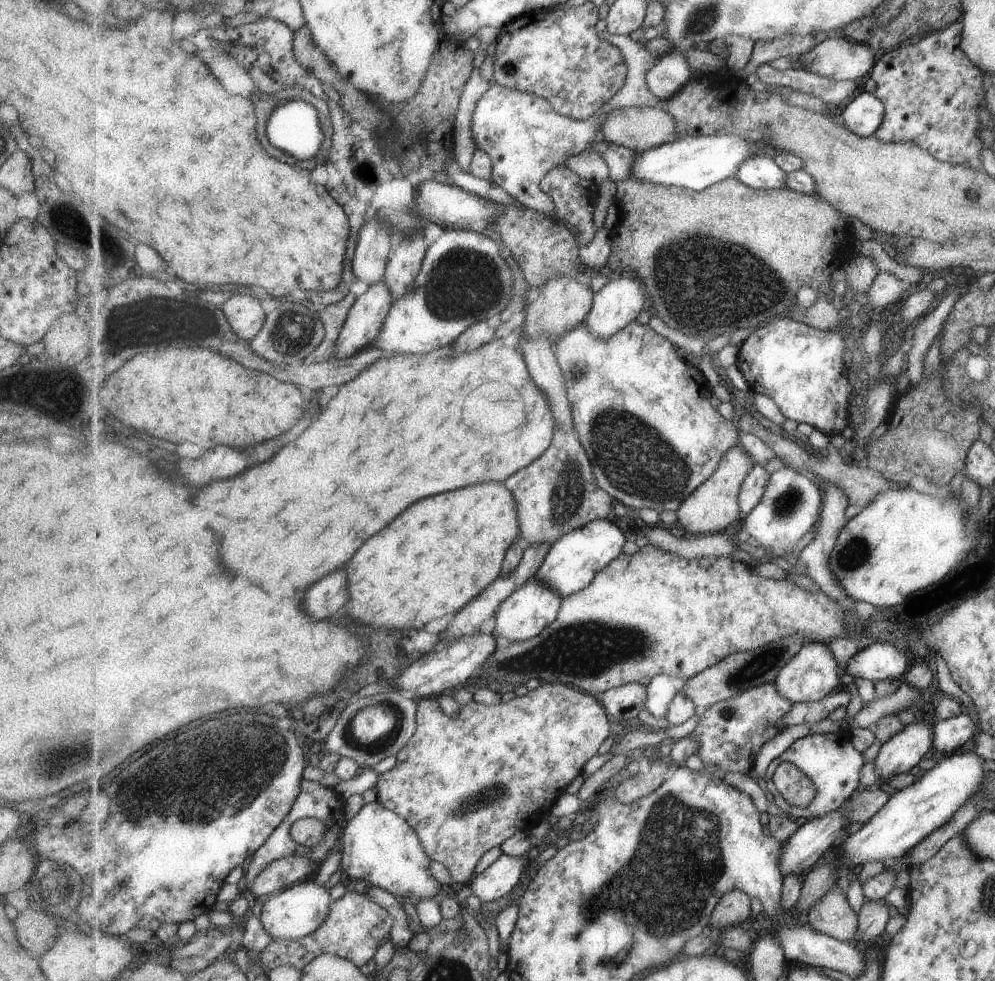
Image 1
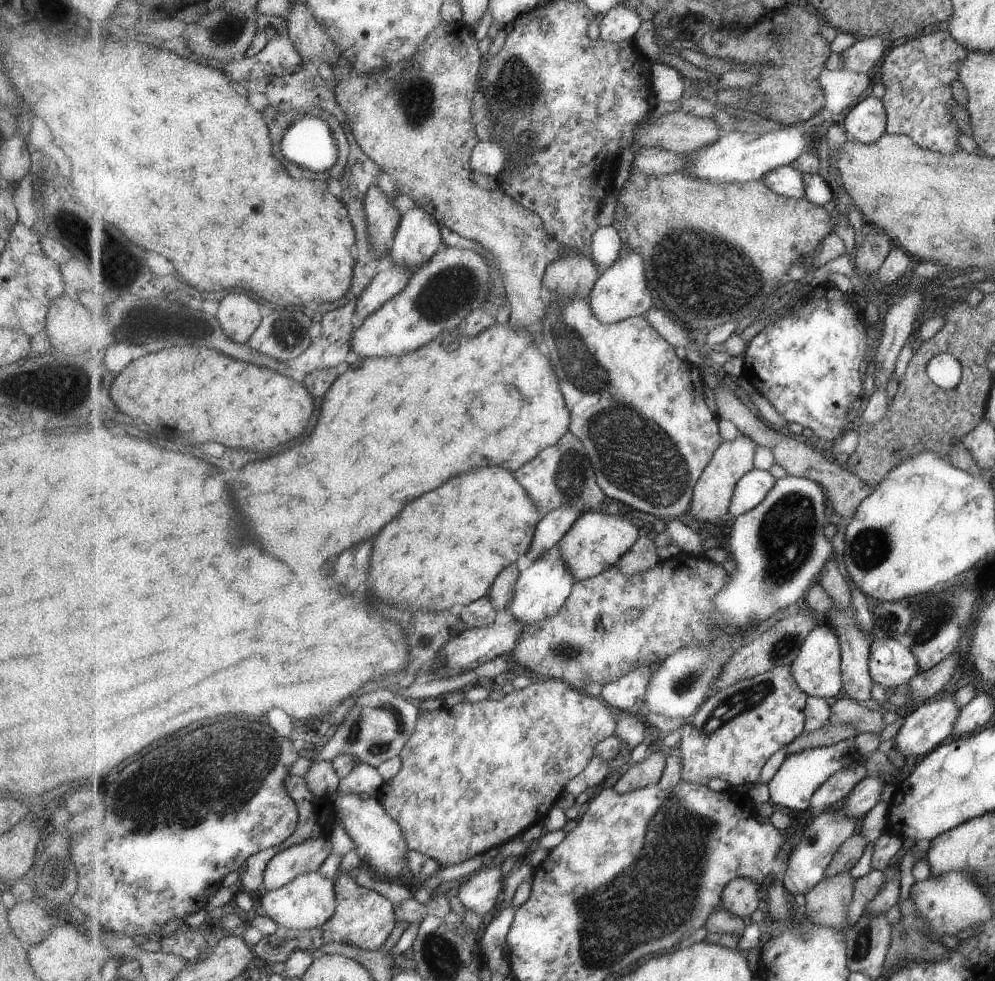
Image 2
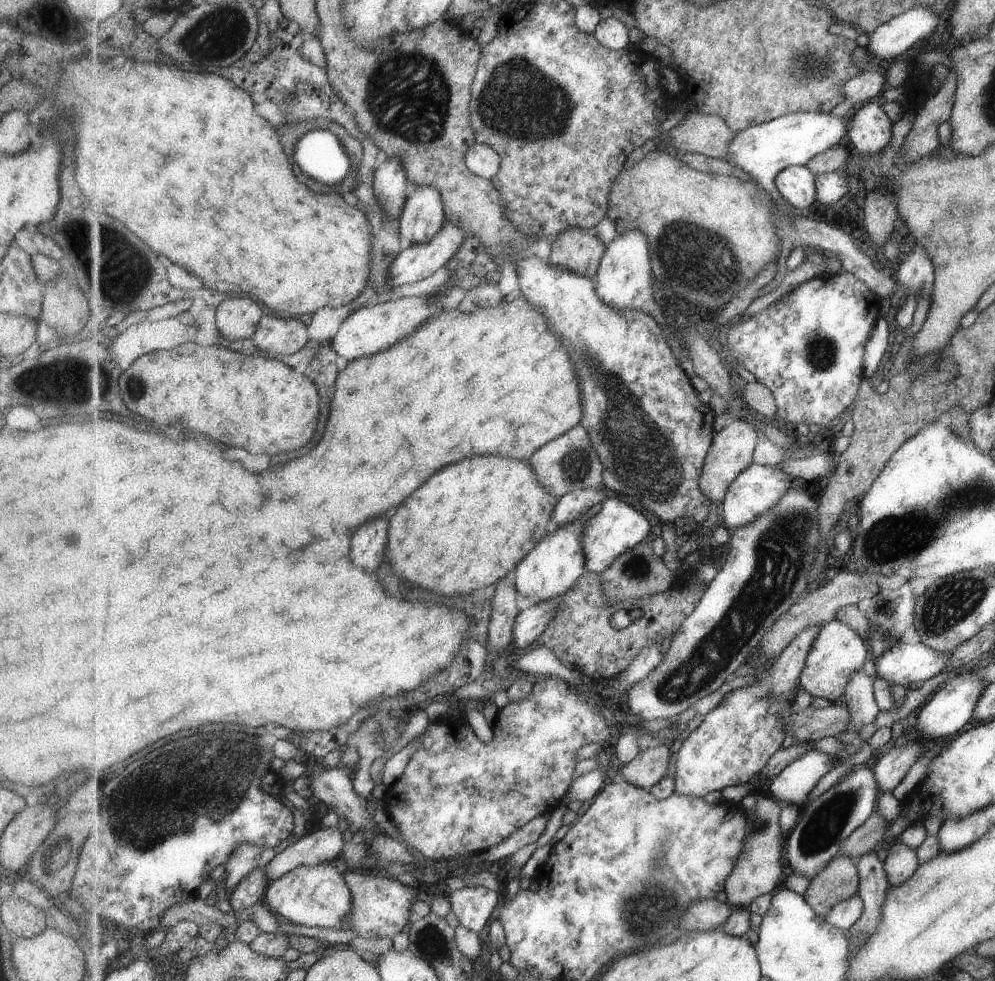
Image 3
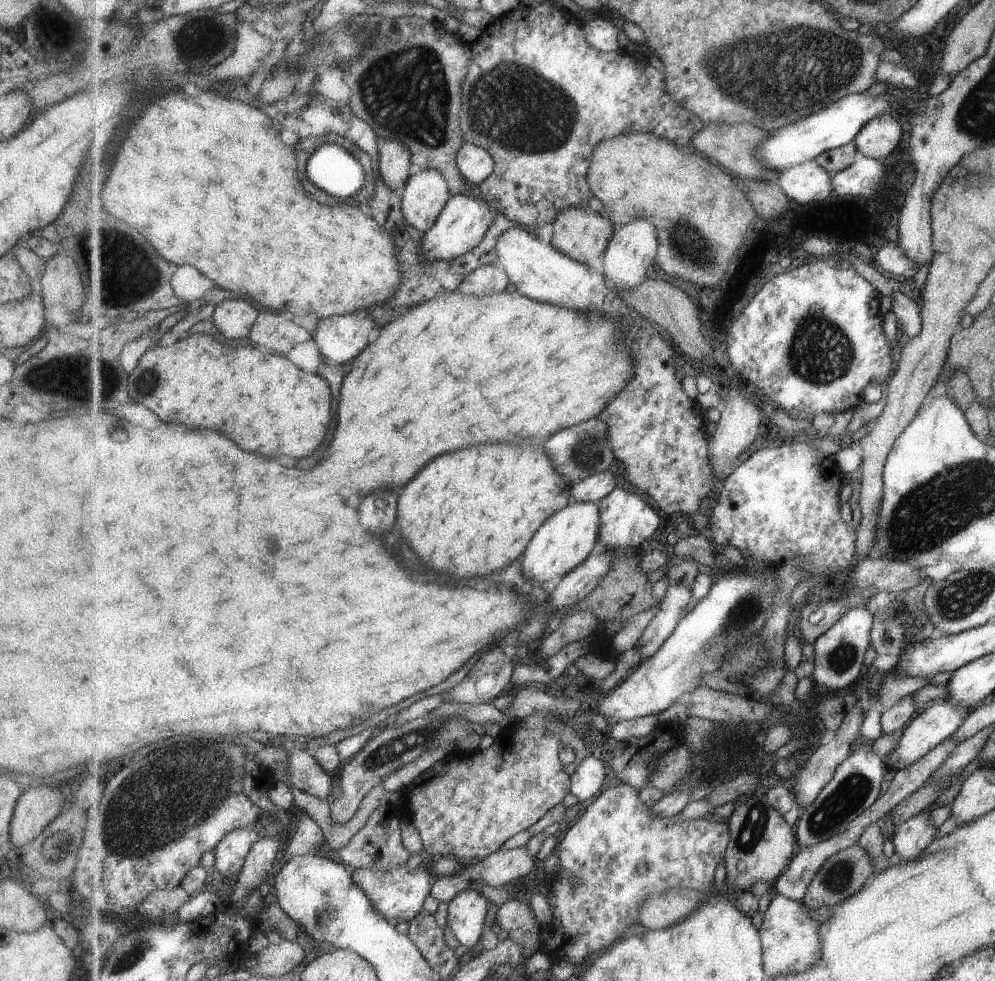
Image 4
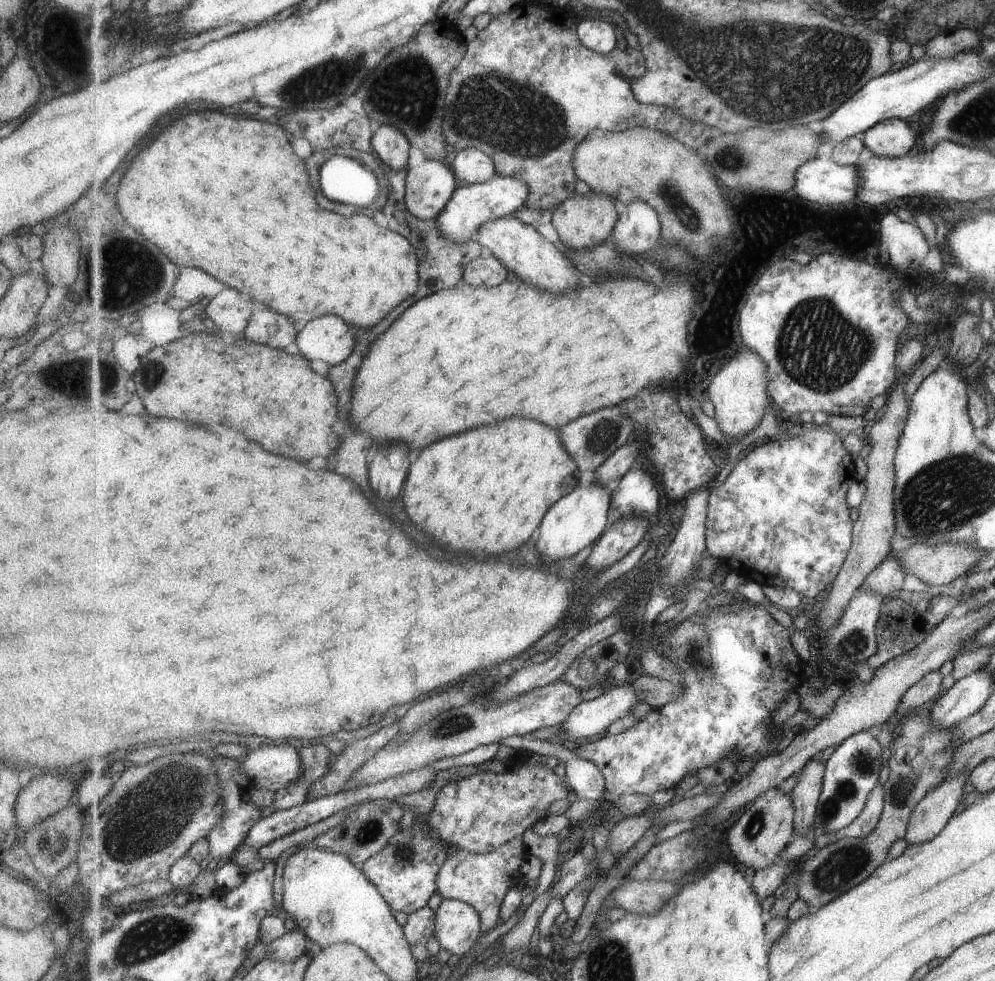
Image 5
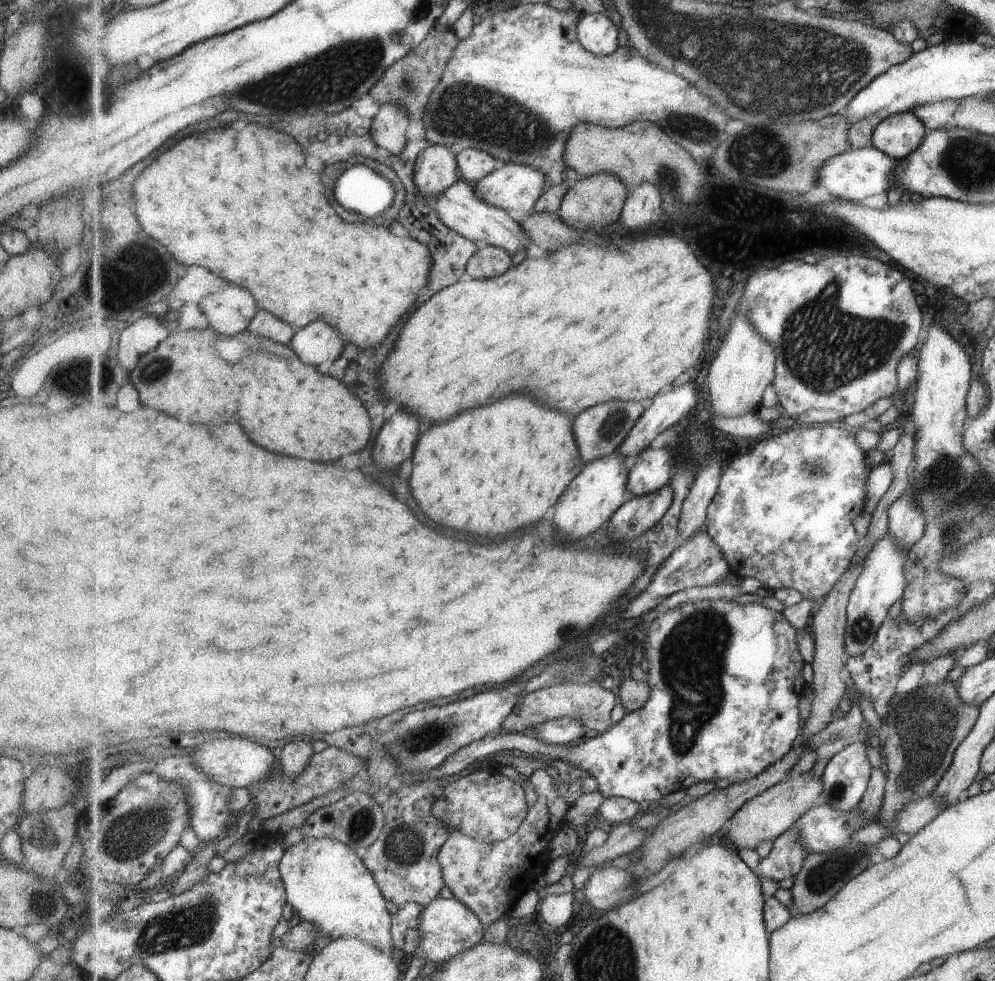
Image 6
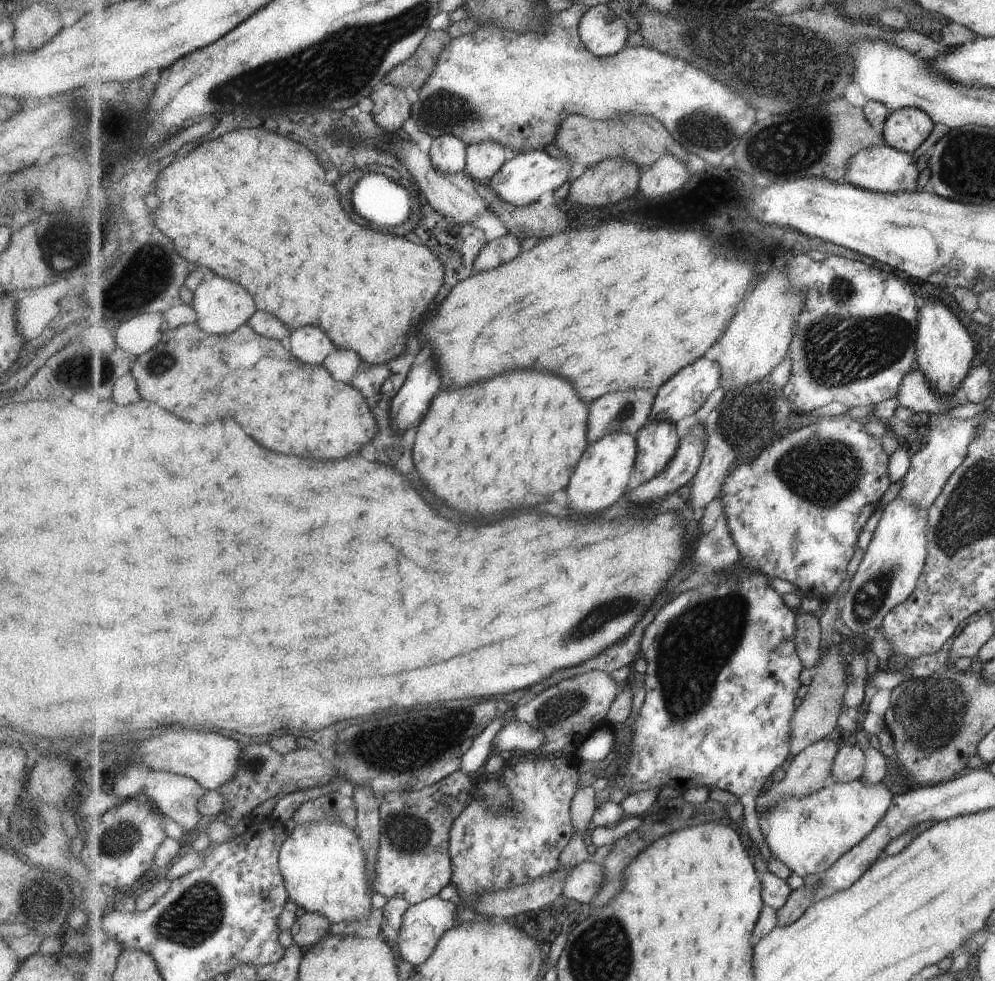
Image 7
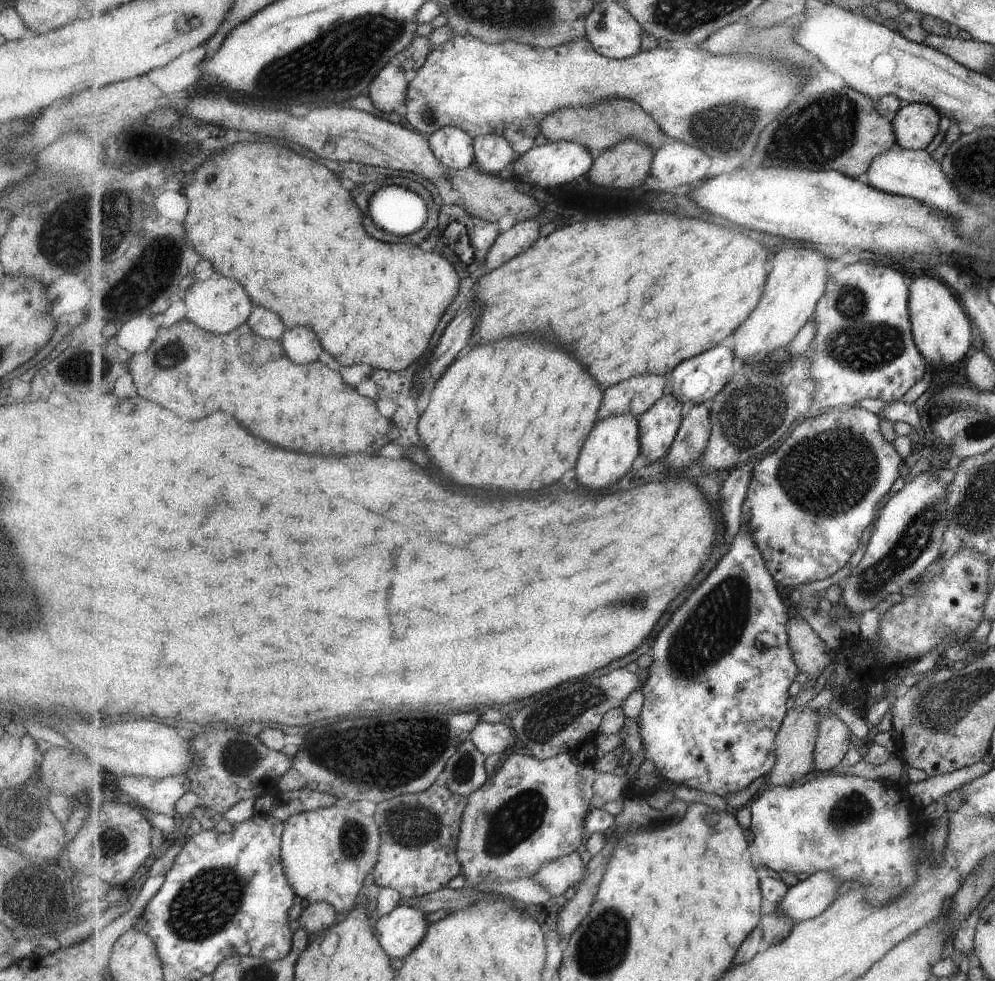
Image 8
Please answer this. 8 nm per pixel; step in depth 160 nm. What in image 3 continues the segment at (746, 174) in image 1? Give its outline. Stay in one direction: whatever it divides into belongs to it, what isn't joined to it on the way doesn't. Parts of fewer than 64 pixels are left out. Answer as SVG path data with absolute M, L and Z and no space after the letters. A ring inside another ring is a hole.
M791 165L776 178L777 188L795 210L803 212L817 200L818 174L807 165Z

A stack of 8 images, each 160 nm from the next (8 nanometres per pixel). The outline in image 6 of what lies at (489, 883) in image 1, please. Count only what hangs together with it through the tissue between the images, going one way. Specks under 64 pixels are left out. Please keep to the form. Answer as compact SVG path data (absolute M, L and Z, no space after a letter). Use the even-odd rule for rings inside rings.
M438 896L430 905L427 905L422 912L422 923L419 930L421 940L417 944L417 950L413 956L425 958L426 961L434 961L441 964L457 955L463 954L466 950L479 944L488 936L487 927L463 902L459 902L454 896L450 899L443 899Z

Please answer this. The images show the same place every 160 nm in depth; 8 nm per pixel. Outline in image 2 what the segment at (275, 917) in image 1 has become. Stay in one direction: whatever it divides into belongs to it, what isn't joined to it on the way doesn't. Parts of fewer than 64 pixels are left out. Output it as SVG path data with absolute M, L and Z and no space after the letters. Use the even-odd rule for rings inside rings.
M303 872L295 880L276 890L263 891L258 895L259 911L271 918L278 927L288 930L312 930L323 927L334 918L338 902L336 882L319 872Z

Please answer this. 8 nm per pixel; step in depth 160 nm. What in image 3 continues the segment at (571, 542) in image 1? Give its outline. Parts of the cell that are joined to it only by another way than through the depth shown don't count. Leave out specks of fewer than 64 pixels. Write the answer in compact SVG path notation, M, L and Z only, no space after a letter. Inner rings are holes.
M607 498L602 504L602 509L586 522L586 530L582 534L587 570L597 574L605 572L626 550L649 540L650 532L651 522L645 518L645 514L641 514L627 502L619 501L619 498Z

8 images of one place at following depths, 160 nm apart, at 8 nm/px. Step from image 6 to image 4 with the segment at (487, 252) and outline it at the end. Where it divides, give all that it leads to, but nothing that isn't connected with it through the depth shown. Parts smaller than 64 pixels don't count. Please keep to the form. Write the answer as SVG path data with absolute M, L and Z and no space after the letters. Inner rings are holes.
M483 264L463 280L461 292L473 296L485 297L505 292L511 282L509 276L499 264Z

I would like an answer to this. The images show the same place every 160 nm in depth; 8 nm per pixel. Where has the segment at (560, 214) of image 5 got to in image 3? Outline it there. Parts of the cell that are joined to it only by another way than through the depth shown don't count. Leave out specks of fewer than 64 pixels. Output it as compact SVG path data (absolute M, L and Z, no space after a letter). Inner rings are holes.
M576 227L553 240L547 260L552 265L596 279L606 248L590 230Z

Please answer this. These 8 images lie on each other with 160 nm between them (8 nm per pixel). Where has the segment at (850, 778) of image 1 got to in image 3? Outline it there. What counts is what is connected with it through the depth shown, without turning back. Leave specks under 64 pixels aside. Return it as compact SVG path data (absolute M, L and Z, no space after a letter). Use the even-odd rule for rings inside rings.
M816 747L791 762L777 777L768 782L770 793L779 802L804 807L811 790L834 767L831 755L823 754Z

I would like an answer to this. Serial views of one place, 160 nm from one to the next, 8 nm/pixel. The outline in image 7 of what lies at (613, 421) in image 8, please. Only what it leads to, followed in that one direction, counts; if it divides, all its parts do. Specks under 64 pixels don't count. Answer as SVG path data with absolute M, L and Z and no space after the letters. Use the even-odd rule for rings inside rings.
M613 433L587 447L567 488L569 506L577 514L597 514L613 506L625 492L630 491L630 480L638 458L638 438L630 433Z

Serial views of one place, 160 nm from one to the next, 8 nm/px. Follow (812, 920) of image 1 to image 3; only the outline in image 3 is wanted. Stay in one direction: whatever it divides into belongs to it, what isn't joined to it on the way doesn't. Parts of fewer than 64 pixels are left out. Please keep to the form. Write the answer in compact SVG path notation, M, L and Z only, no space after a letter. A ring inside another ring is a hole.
M838 855L815 876L804 896L819 915L827 916L833 906L860 892L861 874L853 858Z

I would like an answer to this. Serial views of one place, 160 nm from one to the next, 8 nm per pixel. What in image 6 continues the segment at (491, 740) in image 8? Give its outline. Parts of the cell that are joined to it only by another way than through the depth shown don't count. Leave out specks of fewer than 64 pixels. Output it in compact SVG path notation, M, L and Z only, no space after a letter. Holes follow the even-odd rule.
M571 717L551 719L538 724L530 733L549 744L560 745L575 744L590 735L579 719Z

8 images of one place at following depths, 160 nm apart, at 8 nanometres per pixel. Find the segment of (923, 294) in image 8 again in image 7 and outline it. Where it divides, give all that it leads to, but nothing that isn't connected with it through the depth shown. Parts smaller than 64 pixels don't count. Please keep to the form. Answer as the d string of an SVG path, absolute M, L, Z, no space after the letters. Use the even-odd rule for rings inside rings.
M936 300L921 302L917 327L917 368L923 373L928 386L940 397L957 394L975 354L967 330L943 304L939 304Z

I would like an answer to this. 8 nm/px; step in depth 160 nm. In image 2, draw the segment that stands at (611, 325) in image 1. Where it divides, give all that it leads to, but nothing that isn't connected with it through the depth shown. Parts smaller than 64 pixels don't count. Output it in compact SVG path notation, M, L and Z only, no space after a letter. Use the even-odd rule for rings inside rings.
M624 252L621 254L599 276L598 282L589 297L599 320L603 320L607 324L620 322L624 321L625 318L645 315L651 308L657 306L655 304L655 292L649 287L647 280L643 256L637 254L637 252L633 252L633 254Z

